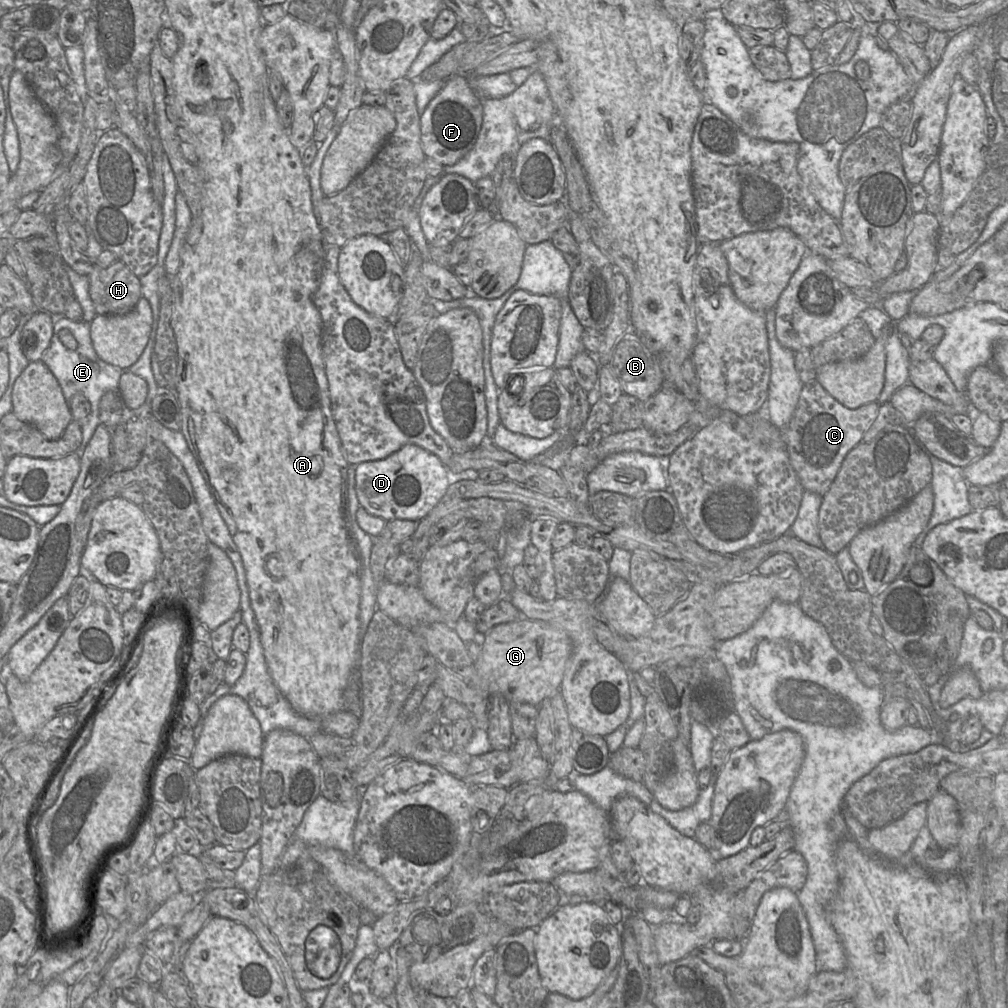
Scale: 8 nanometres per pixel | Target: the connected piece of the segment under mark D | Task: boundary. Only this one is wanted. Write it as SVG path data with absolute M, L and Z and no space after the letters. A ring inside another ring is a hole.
M414 444L404 445L384 459L362 462L355 468L355 490L360 506L385 521L420 521L439 503L450 483L450 471L441 460Z

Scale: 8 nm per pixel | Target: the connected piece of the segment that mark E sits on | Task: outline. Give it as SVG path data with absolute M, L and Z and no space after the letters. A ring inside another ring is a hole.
M64 315L53 316L56 317L53 328L54 335L51 339L49 347L43 353L40 361L42 361L49 368L49 370L57 379L68 406L73 395L76 393L82 393L88 399L91 405L90 413L88 414L87 418L83 419L83 424L81 424L81 445L74 452L81 457L97 426L101 423L99 419L100 400L107 391L117 390L119 378L123 373L123 369L108 364L97 356L90 336L90 323L83 321L75 322L68 319ZM63 329L68 330L76 340L77 347L75 350L70 350L62 344L58 334L60 330Z

